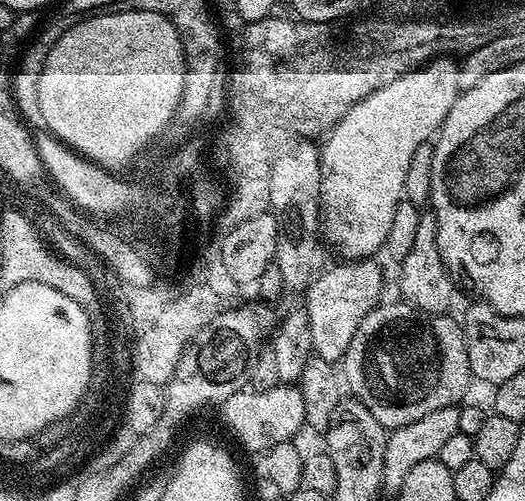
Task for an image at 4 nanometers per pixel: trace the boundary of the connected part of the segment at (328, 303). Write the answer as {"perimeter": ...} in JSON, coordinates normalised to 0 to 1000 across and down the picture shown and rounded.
{"perimeter":[[[678,519],[648,529],[655,531],[611,537],[575,587],[575,617],[589,633],[600,713],[634,727],[653,717],[659,695],[667,695],[667,679],[674,679],[674,663],[682,663],[682,647],[690,647],[690,639],[697,639],[701,625],[726,609],[733,593],[731,547],[716,519]]]}

